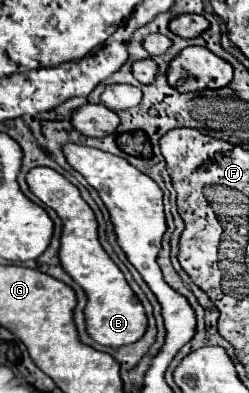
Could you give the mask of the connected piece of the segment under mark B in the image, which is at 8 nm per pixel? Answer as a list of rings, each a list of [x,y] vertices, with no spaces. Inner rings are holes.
[[[35,167],[25,177],[31,193],[41,199],[47,207],[51,207],[59,219],[63,221],[61,231],[61,247],[59,247],[59,261],[61,267],[71,279],[85,291],[87,307],[85,307],[85,323],[89,337],[107,347],[123,347],[135,343],[143,337],[147,329],[147,317],[143,305],[131,291],[129,283],[125,281],[119,267],[109,259],[103,251],[99,237],[97,237],[97,221],[89,205],[81,199],[81,193],[75,185],[71,185],[63,175],[49,167]]]

